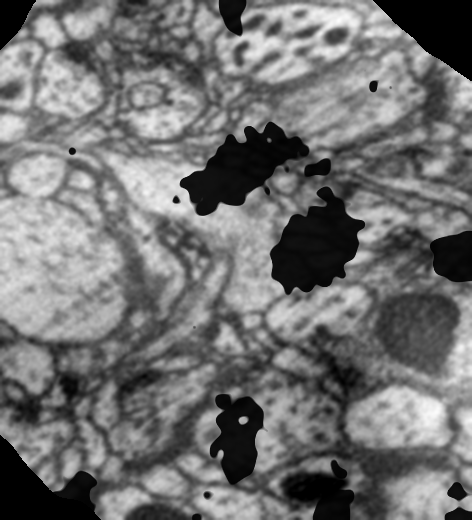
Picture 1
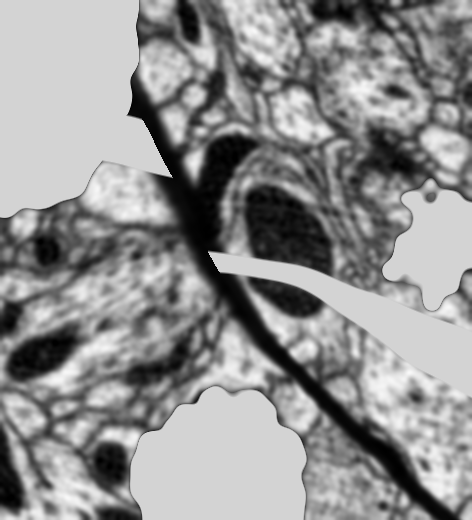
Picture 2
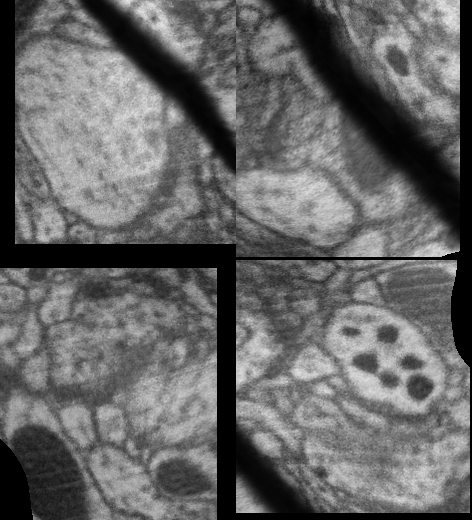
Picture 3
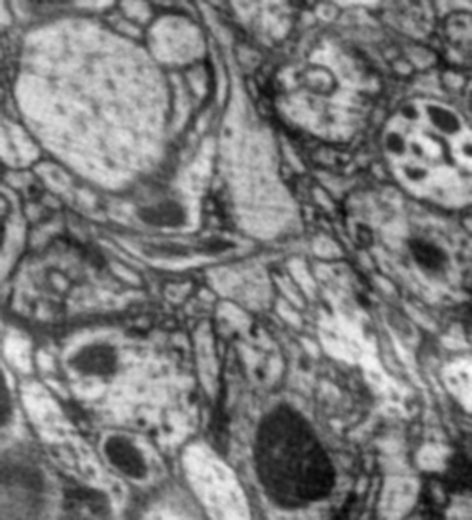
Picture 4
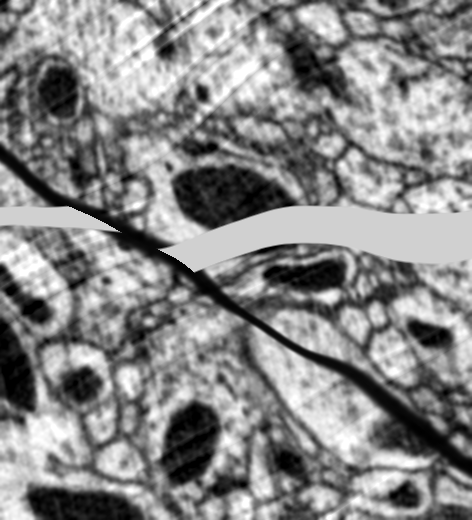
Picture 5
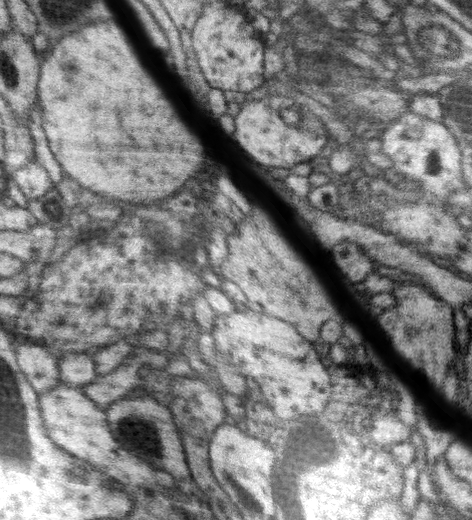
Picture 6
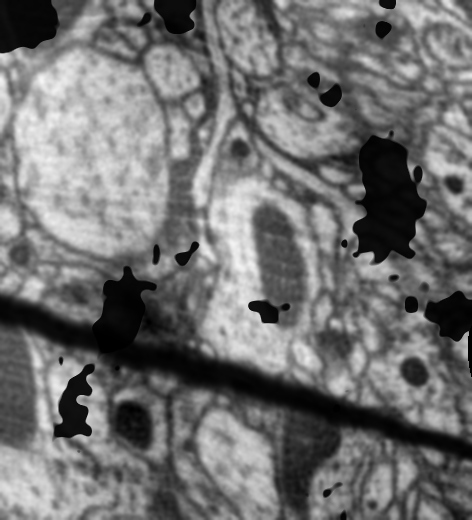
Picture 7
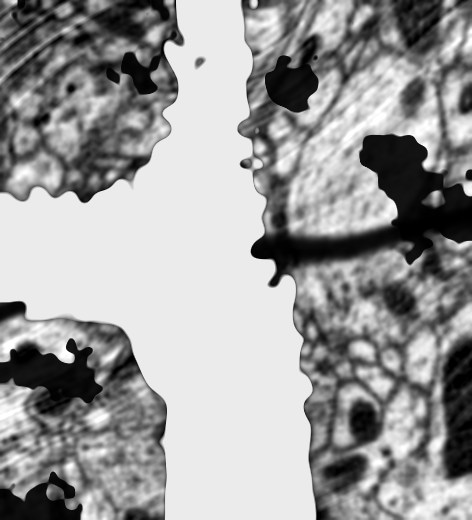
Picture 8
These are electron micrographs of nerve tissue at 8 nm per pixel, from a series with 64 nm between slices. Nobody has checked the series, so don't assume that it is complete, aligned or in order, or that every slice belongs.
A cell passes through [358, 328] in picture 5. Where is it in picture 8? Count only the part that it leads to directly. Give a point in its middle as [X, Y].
[283, 159]

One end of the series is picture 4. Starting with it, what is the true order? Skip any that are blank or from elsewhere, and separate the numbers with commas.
4, 1, 3, 7, 6, 8, 2, 5

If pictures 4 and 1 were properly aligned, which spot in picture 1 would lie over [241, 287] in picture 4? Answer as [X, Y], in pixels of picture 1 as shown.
[267, 284]

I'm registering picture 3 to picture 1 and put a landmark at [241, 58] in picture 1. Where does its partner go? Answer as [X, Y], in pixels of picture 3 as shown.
[340, 342]

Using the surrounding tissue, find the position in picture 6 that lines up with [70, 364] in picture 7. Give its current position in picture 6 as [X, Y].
[57, 387]

